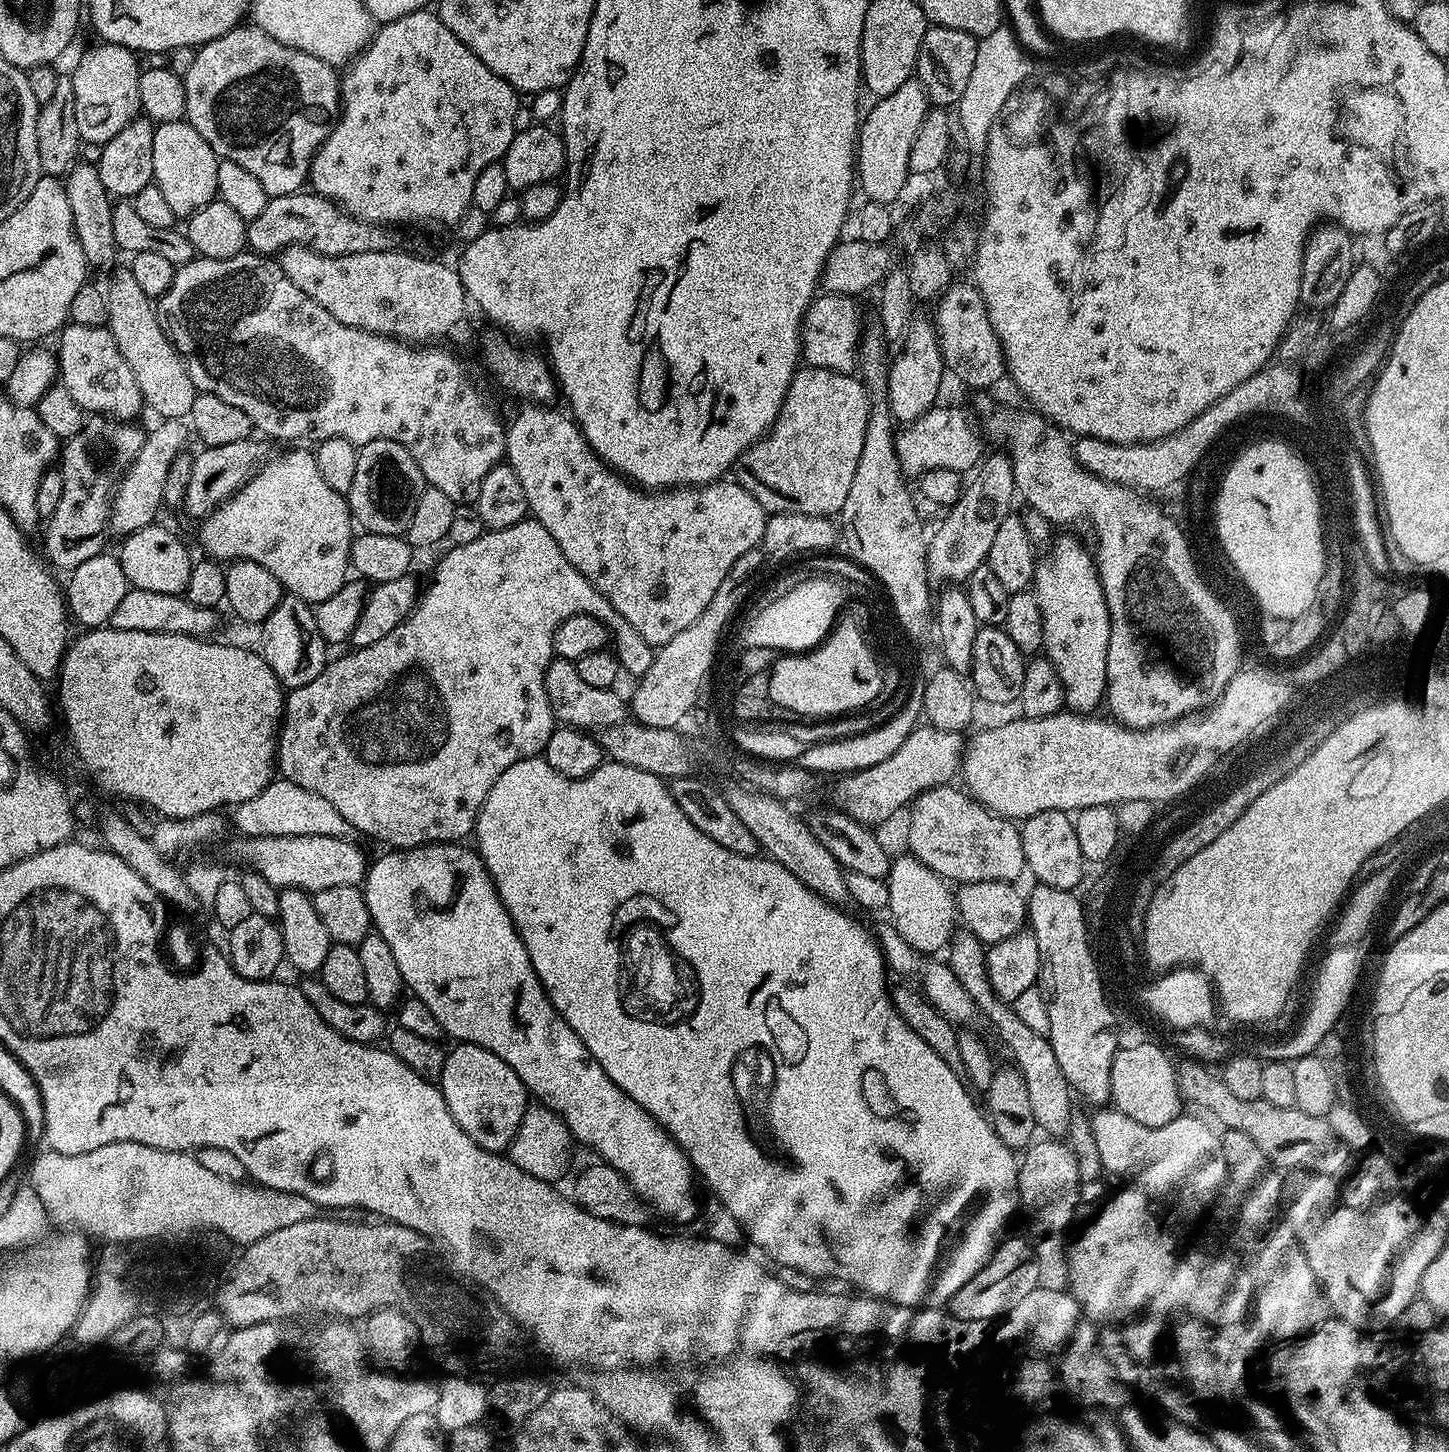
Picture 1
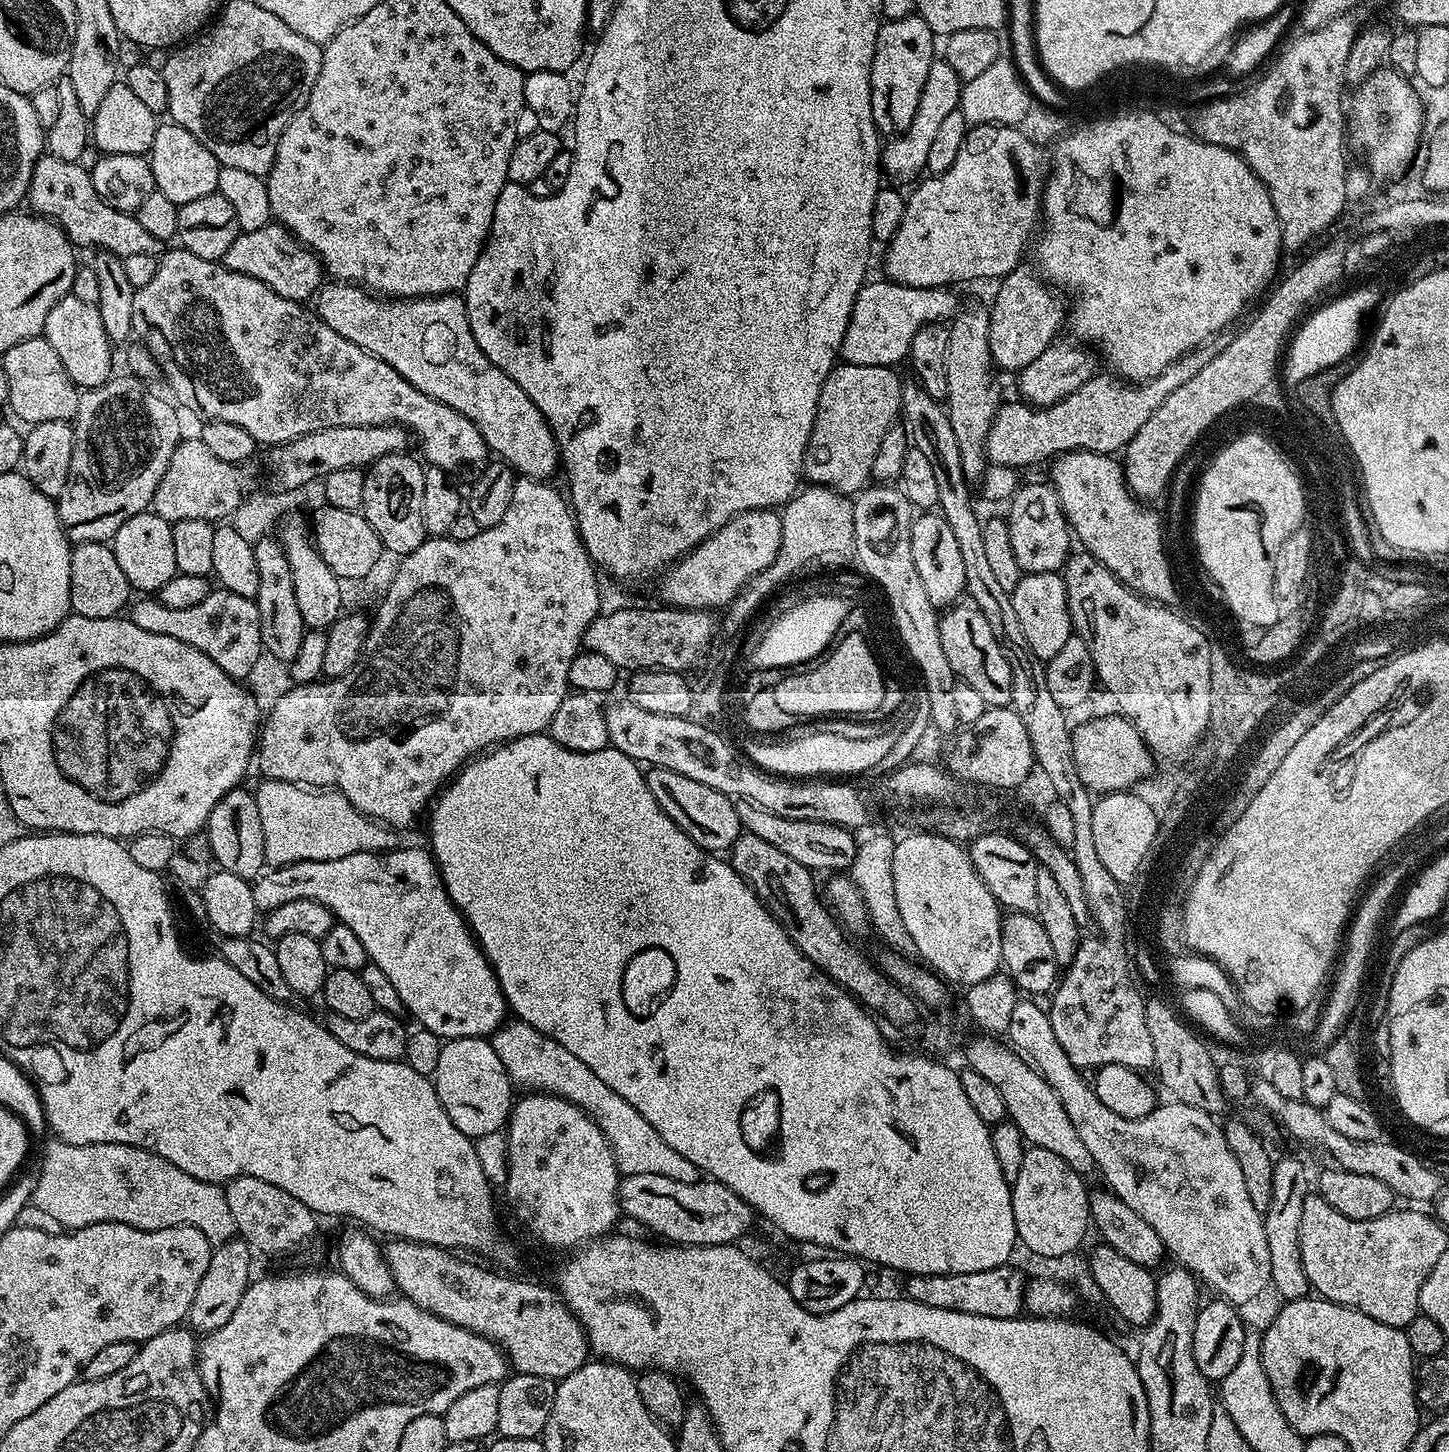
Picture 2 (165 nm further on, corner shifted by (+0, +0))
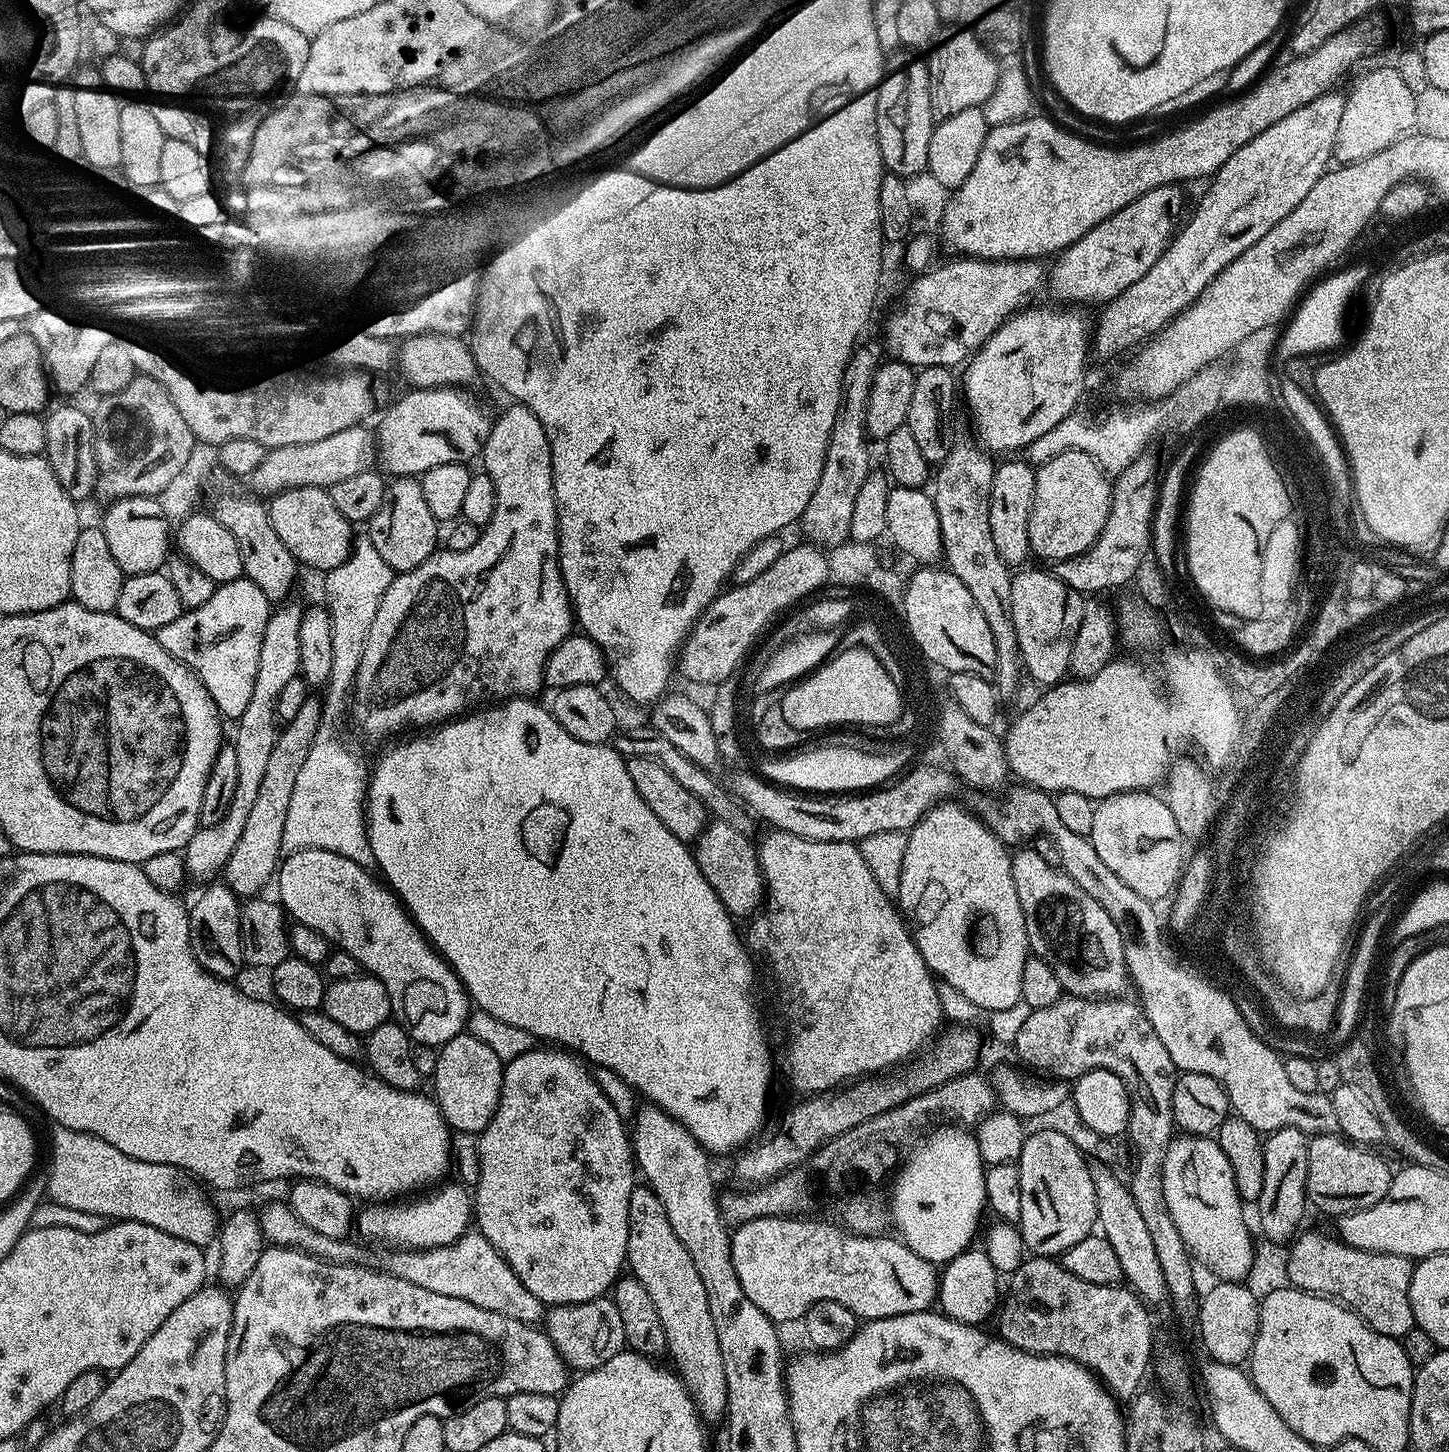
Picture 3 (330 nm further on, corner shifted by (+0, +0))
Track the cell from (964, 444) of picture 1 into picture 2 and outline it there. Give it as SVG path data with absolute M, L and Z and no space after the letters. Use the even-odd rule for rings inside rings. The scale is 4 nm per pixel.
M1201 346L1180 357L1152 380L1140 383L1125 382L1112 374L1097 374L1057 404L1045 408L1023 402L1001 403L988 431L987 463L1022 470L1026 464L1036 464L1039 460L1048 462L1066 452L1119 453L1127 448L1134 434L1146 426L1150 414L1154 414L1154 410L1158 410L1158 406L1162 406L1182 382L1190 382L1190 378L1210 362L1212 355L1207 347Z

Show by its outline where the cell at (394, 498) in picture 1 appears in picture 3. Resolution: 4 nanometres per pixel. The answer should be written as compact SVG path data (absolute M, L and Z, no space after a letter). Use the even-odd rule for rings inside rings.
M396 478L387 485L382 506L378 506L366 525L366 535L370 542L374 542L386 566L390 566L396 574L422 566L422 562L426 562L438 551L442 528L434 514L430 514L430 506L426 506L419 479Z

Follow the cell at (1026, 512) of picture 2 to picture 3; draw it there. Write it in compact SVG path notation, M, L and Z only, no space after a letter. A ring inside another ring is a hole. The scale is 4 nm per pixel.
M1070 450L1036 468L1034 506L1030 510L1028 547L1051 562L1072 560L1094 546L1112 505L1113 481L1090 454Z

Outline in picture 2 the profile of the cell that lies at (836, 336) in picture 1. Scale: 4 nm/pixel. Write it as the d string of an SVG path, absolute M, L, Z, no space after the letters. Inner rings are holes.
M887 278L873 284L872 281L865 282L856 295L839 359L858 366L890 368L899 365L899 360L911 353L914 334L918 334L922 326L944 322L956 315L958 303L952 292L955 291L948 288L911 288Z

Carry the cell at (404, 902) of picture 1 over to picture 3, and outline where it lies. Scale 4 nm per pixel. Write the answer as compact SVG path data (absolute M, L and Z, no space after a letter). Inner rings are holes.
M301 848L299 852L290 852L283 857L282 863L278 868L278 881L280 880L280 896L278 895L279 903L282 905L285 913L295 923L305 924L310 926L314 930L318 930L318 934L322 934L330 942L336 940L339 947L346 953L350 954L355 958L361 966L361 969L365 973L378 977L381 982L386 986L386 990L390 994L390 1002L394 1006L394 1020L395 1023L400 1024L406 1030L406 1034L418 1044L431 1044L433 1046L443 1046L446 1042L450 1042L456 1036L461 1035L465 1031L468 1014L470 1011L470 1001L468 999L468 993L464 991L464 983L456 976L455 972L452 971L443 956L424 939L420 929L412 923L412 917L408 915L404 910L403 904L396 897L396 893L391 888L385 886L369 869L364 868L358 862L354 862L350 858L345 856L339 856L334 854L330 850L318 850L317 848Z

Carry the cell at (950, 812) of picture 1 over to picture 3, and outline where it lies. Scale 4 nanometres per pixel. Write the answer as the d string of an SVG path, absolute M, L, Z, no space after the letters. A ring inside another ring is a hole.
M1021 847L1012 857L1014 886L1018 890L1018 902L1022 902L1022 914L1026 918L1026 934L1031 955L1044 960L1054 970L1061 989L1067 995L1080 996L1083 1000L1101 998L1120 998L1130 988L1128 964L1124 961L1126 936L1120 933L1121 925L1108 913L1074 878L1070 878L1064 869L1051 864L1036 852L1035 847Z

